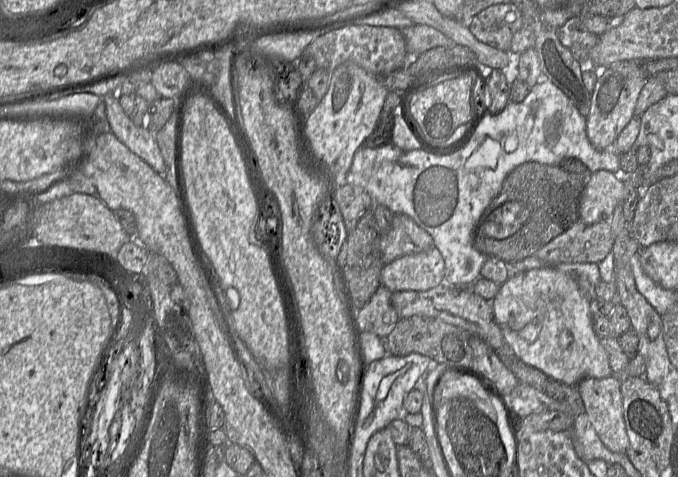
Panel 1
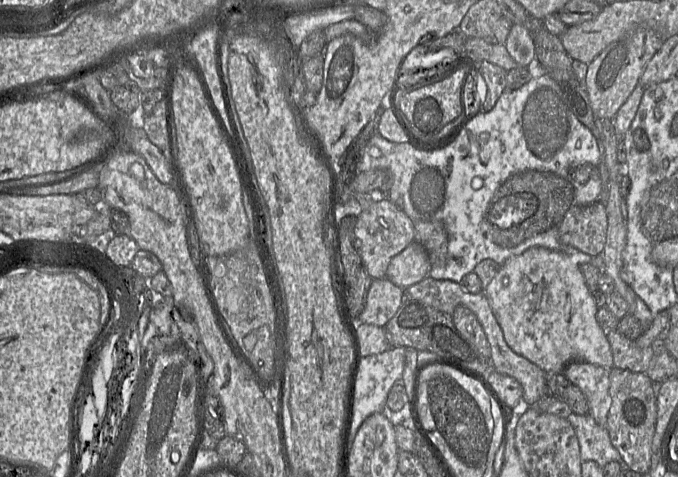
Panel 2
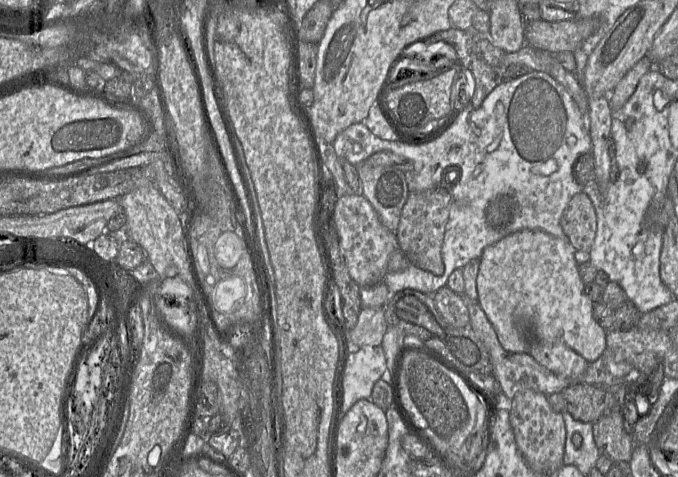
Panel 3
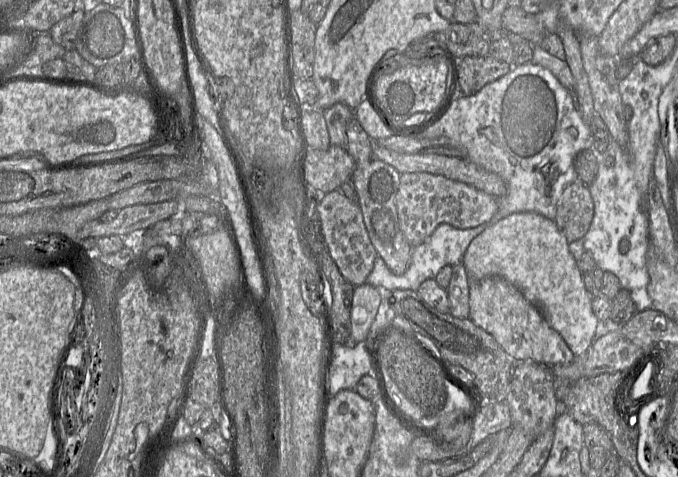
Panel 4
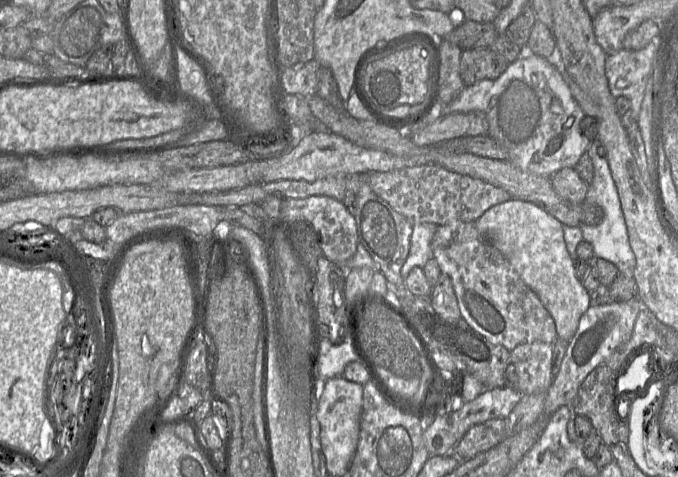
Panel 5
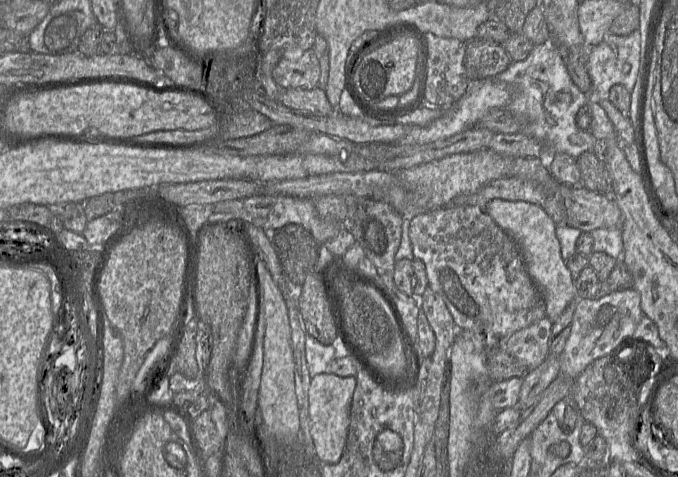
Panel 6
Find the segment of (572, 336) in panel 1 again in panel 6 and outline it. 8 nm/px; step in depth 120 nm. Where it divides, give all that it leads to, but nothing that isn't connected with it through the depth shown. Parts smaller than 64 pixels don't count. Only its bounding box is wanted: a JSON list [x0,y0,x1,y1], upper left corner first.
[485,199,578,323]

